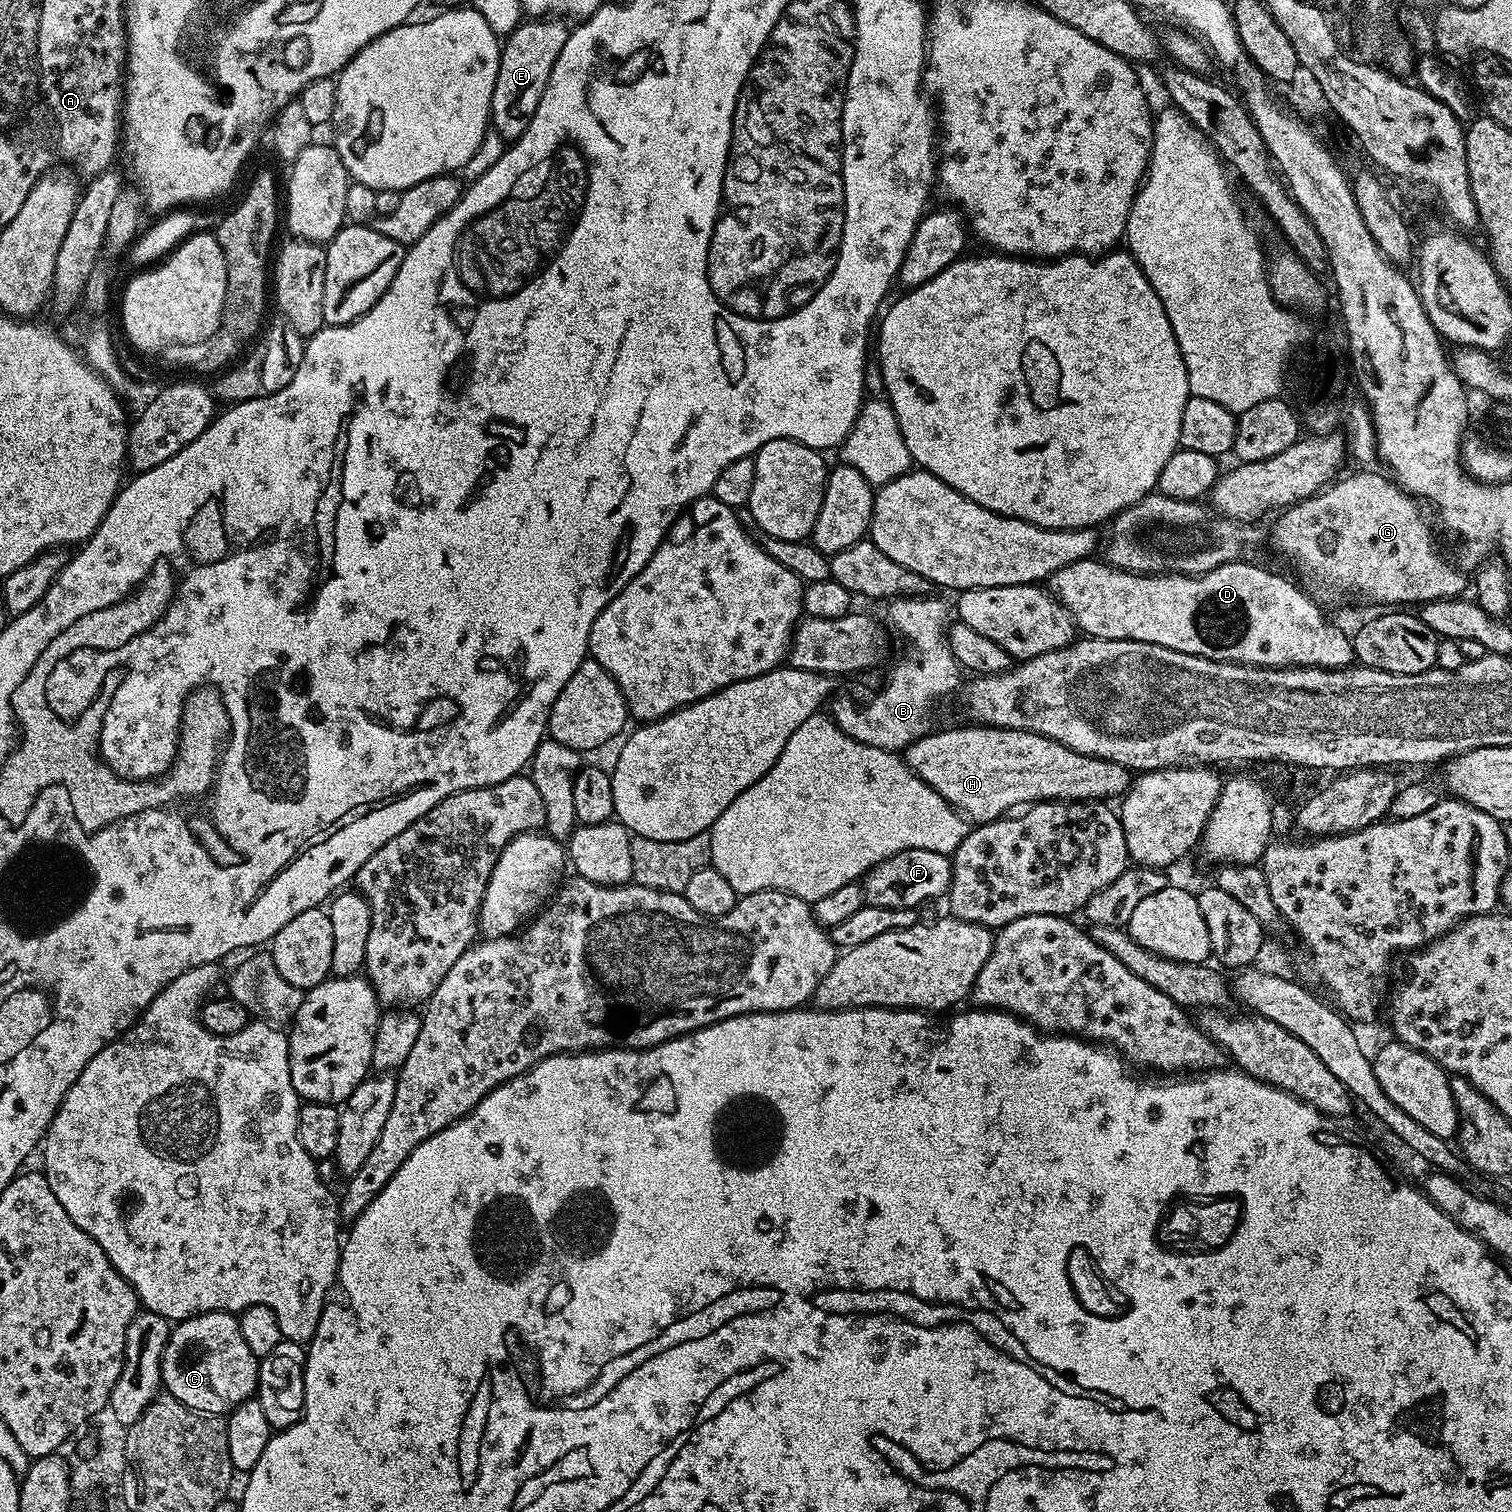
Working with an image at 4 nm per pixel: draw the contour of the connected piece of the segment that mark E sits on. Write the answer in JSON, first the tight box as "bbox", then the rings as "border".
{"bbox":[490,18,570,142],"border":[[[528,18],[517,24],[513,32],[507,33],[503,41],[490,124],[505,142],[516,140],[524,133],[526,126],[530,126],[530,118],[534,118],[534,110],[538,110],[538,102],[542,102],[550,70],[554,70],[554,62],[558,54],[562,54],[570,31],[569,25],[563,23],[567,24],[560,18]]]}

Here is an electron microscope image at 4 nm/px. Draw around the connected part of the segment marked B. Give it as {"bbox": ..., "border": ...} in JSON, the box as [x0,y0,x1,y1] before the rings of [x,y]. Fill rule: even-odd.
{"bbox":[831,595,962,753],"border":[[[932,595],[897,596],[887,601],[883,619],[908,645],[904,648],[904,656],[898,657],[896,665],[889,670],[884,689],[874,693],[865,704],[856,705],[850,697],[839,695],[831,701],[832,723],[850,738],[866,746],[899,753],[933,731],[932,711],[936,703],[961,687],[962,669],[948,645],[950,604]]]}

